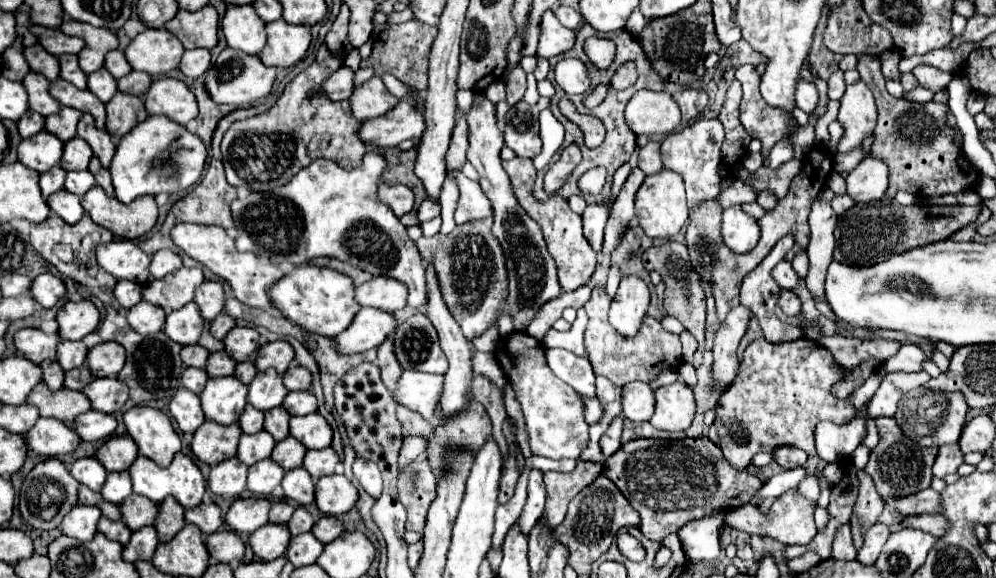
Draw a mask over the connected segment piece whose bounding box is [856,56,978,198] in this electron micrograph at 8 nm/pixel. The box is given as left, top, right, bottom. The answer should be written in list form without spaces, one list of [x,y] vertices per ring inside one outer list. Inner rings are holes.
[[[858,56],[858,66],[862,82],[872,90],[878,106],[878,124],[874,130],[874,144],[872,144],[872,156],[880,158],[890,168],[890,184],[888,184],[888,198],[894,198],[898,190],[906,190],[910,194],[918,194],[918,190],[924,196],[940,196],[940,194],[956,194],[966,188],[974,188],[978,180],[978,172],[966,162],[962,150],[952,144],[952,136],[958,136],[958,132],[950,130],[946,126],[946,104],[918,104],[918,102],[906,102],[902,98],[894,98],[886,92],[880,60],[876,56]]]

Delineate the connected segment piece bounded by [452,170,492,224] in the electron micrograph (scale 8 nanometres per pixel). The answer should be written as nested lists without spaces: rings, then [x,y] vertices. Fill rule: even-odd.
[[[454,170],[452,176],[458,180],[460,188],[460,202],[454,214],[456,224],[466,224],[470,220],[482,220],[486,216],[492,216],[492,204],[480,190],[480,184],[468,180],[460,170]]]

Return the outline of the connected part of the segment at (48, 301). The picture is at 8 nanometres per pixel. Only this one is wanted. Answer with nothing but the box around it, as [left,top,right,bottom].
[32,272,66,308]

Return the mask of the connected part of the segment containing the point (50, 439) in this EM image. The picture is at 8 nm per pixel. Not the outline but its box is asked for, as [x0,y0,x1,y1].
[26,418,82,458]

